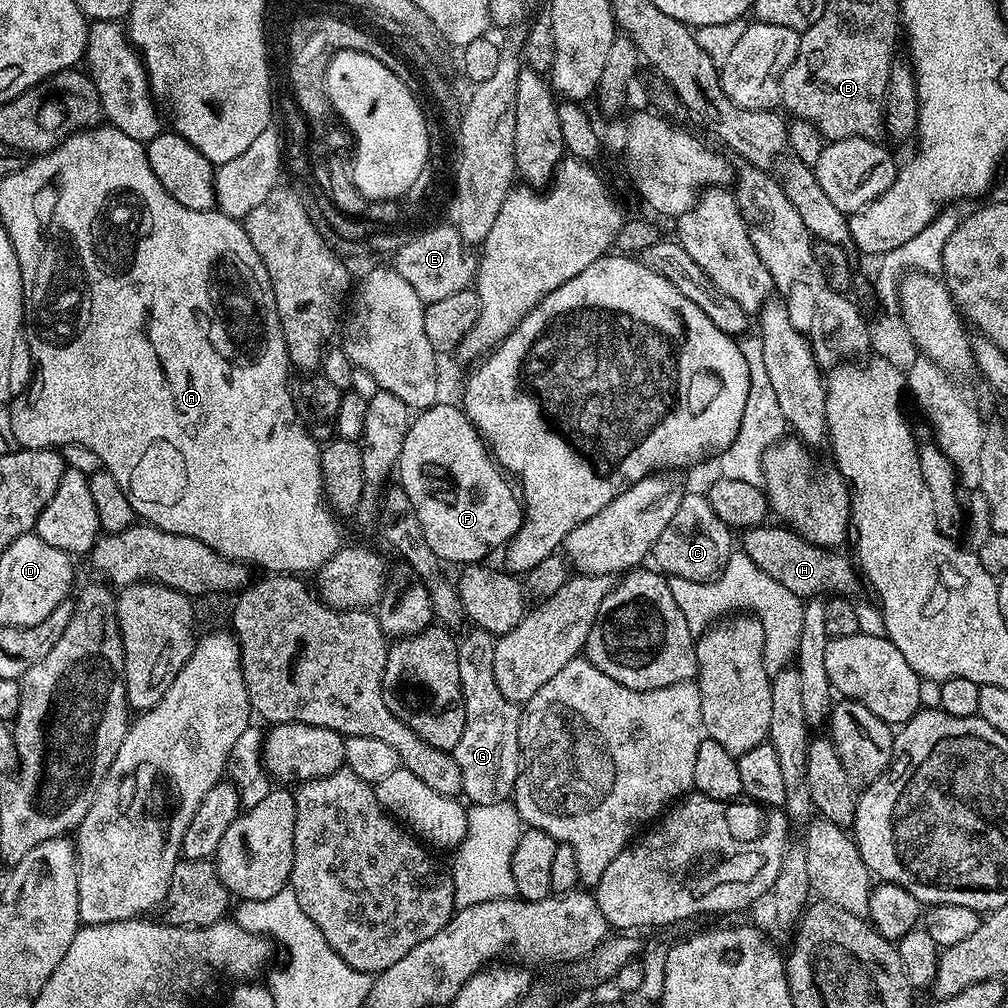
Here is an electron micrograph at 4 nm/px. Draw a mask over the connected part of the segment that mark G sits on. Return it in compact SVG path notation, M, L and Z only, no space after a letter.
M473 627L458 640L458 667L461 675L461 690L464 694L465 729L462 730L454 755L458 762L458 770L462 770L463 795L469 796L471 803L498 803L509 799L516 787L516 779L520 773L520 713L521 709L512 700L498 690L498 682L494 682L494 646L496 640L492 633Z

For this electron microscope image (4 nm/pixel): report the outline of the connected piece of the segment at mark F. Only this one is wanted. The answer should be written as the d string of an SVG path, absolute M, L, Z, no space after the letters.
M437 402L411 417L406 442L402 442L399 476L399 487L406 490L422 522L430 550L449 565L487 561L495 548L515 541L524 527L524 506L517 489L508 485L509 477L498 467L463 407Z

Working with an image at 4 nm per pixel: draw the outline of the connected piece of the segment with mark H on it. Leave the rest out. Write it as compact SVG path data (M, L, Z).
M787 526L768 527L745 528L742 532L742 551L750 558L750 562L754 562L754 566L758 566L758 570L770 574L774 582L782 582L782 586L786 586L790 594L798 594L802 598L820 598L825 594L855 597L856 587L862 584L862 580L858 575L857 565L849 557L848 561L843 556L843 551L819 548L817 544L801 540Z

